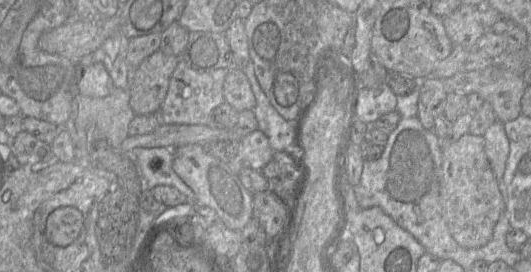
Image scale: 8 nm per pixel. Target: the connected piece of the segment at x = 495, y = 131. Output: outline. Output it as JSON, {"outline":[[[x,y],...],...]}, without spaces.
{"outline":[[[496,121],[484,134],[486,151],[498,183],[502,181],[510,153],[510,143],[504,124]]]}

